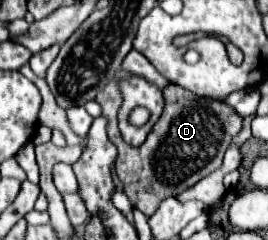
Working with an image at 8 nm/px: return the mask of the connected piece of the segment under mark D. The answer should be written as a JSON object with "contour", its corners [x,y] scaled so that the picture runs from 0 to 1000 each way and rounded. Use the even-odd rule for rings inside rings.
{"contour":[[[440,292],[440,308],[366,383],[358,425],[381,442],[381,475],[396,475],[410,525],[403,567],[440,617],[440,667],[433,667],[433,725],[463,758],[463,792],[530,892],[560,900],[590,858],[642,817],[664,817],[761,733],[776,733],[799,700],[828,683],[828,650],[843,633],[843,608],[858,600],[866,567],[896,550],[903,533],[903,483],[836,417],[784,417],[784,408],[739,408],[731,392],[709,392],[709,375],[627,350],[604,375],[612,392],[612,467],[575,517],[567,550],[552,558],[545,592],[530,608],[485,608],[463,592],[448,542],[440,542],[440,458],[455,442],[455,383],[448,342],[470,325],[493,325],[493,300]]]}

